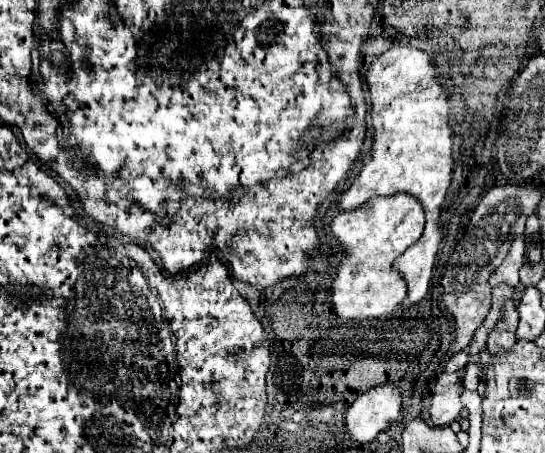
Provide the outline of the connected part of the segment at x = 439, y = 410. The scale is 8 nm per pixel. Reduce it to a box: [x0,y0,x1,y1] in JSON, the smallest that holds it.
[428,373,460,426]

